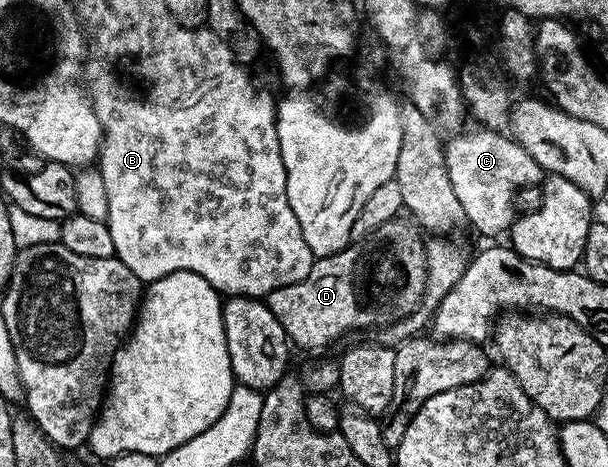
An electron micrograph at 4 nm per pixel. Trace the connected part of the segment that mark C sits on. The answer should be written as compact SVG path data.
M475 127L469 133L447 138L444 145L446 171L450 175L450 187L458 195L458 203L464 212L464 220L480 233L492 237L495 233L507 234L518 212L513 197L519 189L540 185L546 174L534 155L526 151L511 136L485 127Z

